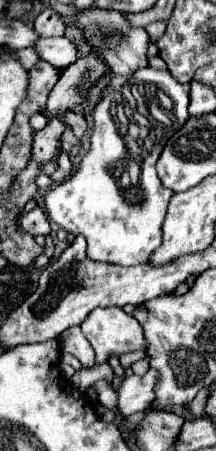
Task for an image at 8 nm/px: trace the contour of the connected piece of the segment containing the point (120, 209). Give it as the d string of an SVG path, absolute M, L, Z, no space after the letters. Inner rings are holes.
M150 66L140 68L136 70L136 74L130 74L130 76L114 76L106 86L100 102L92 110L94 126L90 134L90 150L82 156L76 172L72 172L64 182L52 184L42 194L42 202L48 218L54 224L58 224L62 230L74 236L82 234L86 238L88 258L98 262L108 262L108 264L136 266L136 264L144 264L150 258L150 254L162 244L162 222L166 216L168 202L172 198L172 190L162 186L154 166L166 142L170 140L170 136L178 132L190 116L188 92L190 92L190 84L176 82L176 78L172 78L168 68L158 70ZM124 82L132 82L132 84L144 82L156 88L164 88L164 94L172 100L172 110L168 110L162 120L154 118L150 122L152 126L150 126L148 138L140 142L142 160L138 160L140 162L138 182L130 182L130 178L124 178L122 174L134 156L130 154L124 138L118 134L118 128L110 114L114 90L120 90Z

